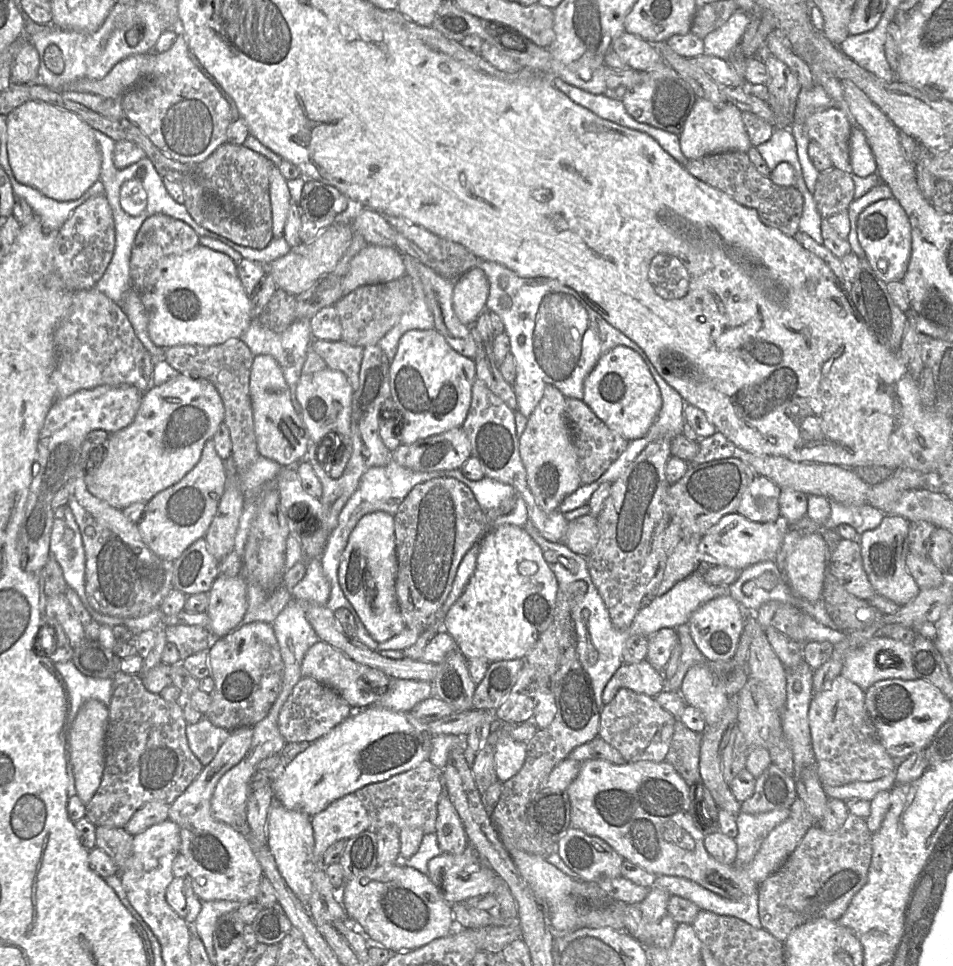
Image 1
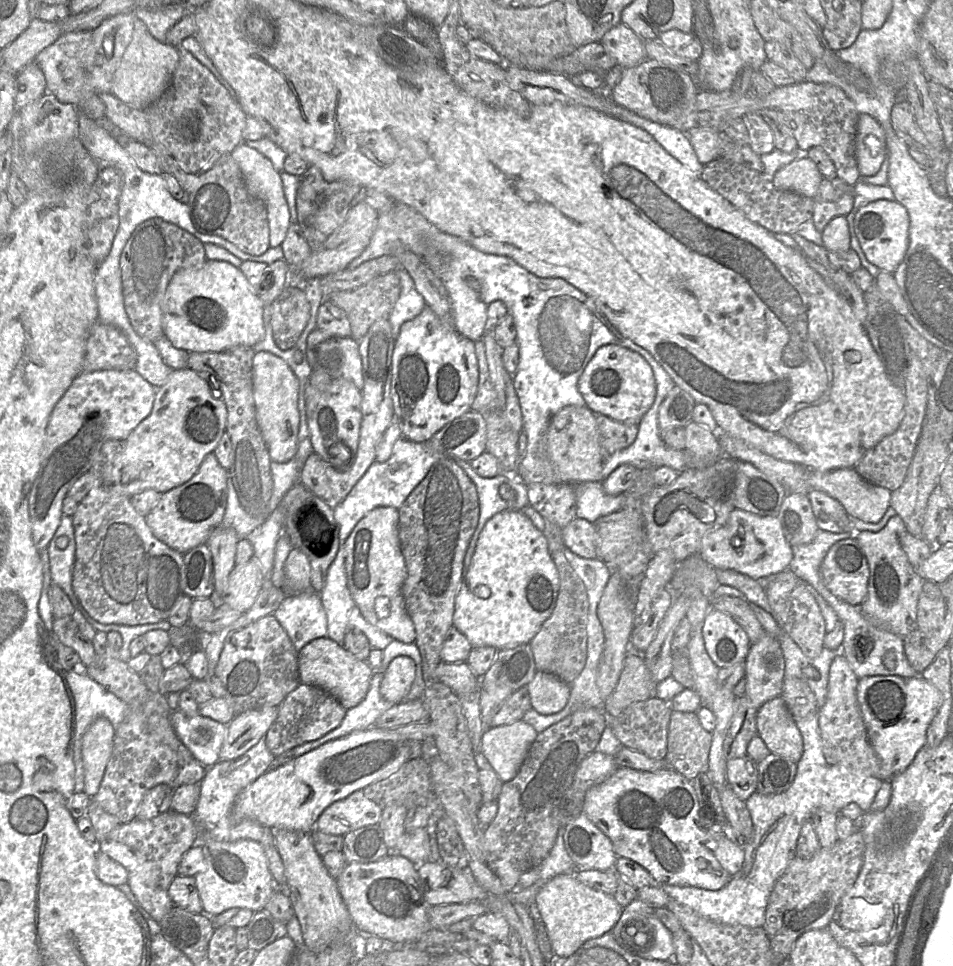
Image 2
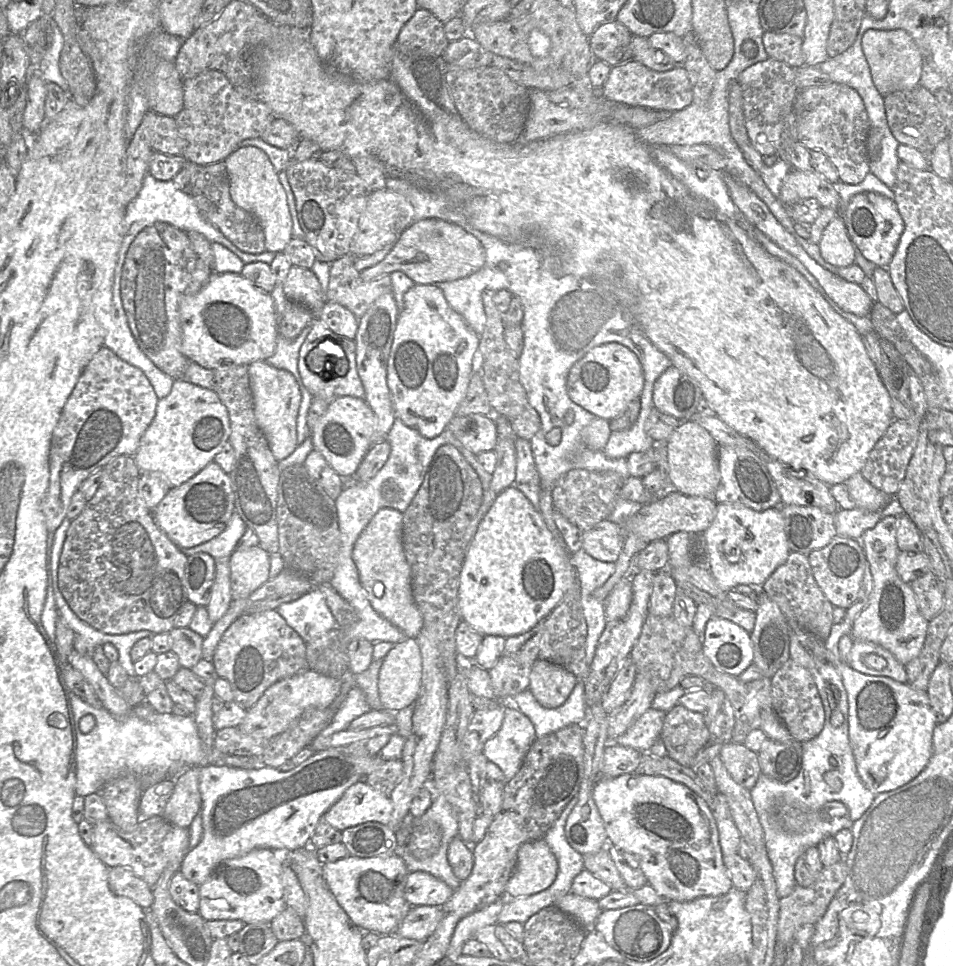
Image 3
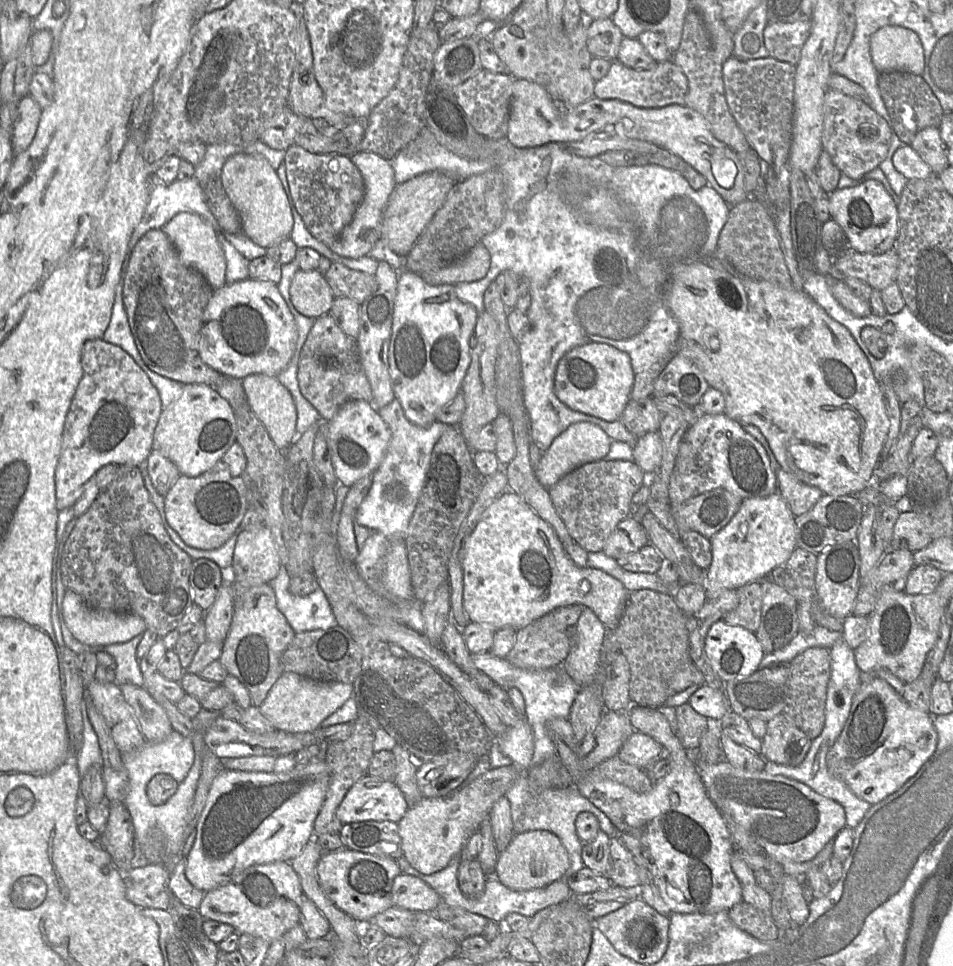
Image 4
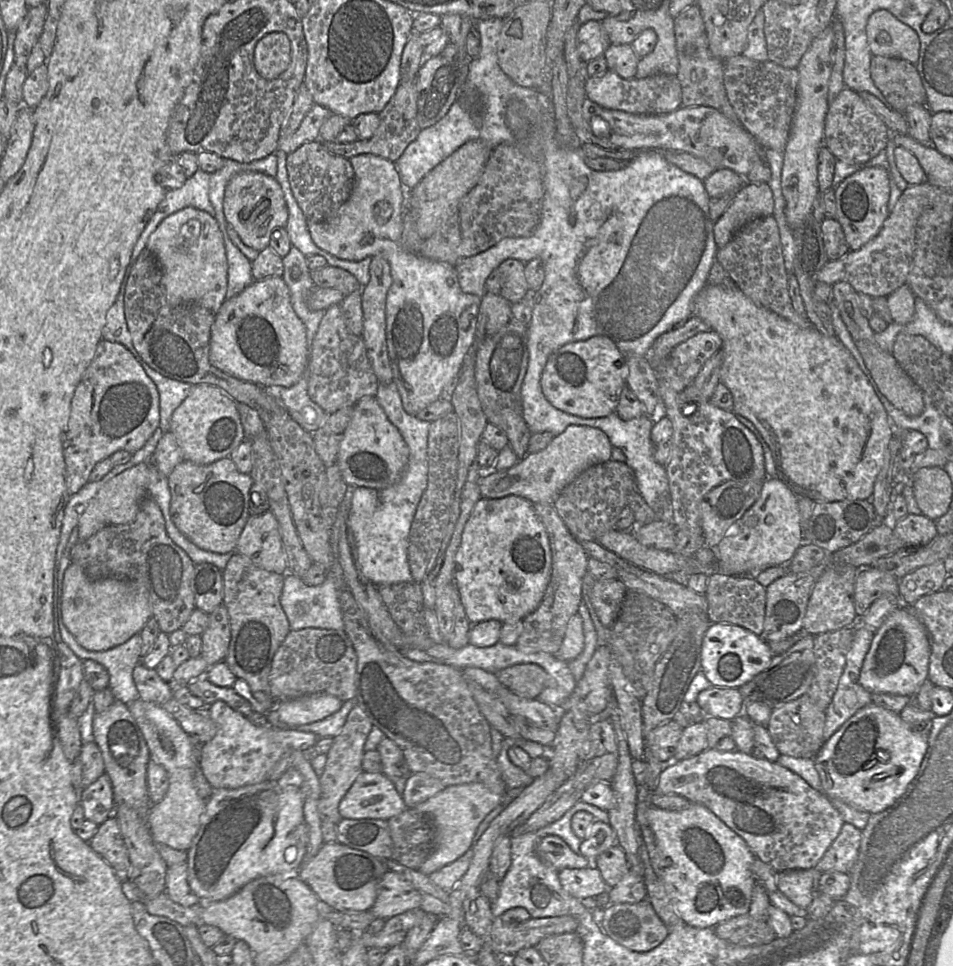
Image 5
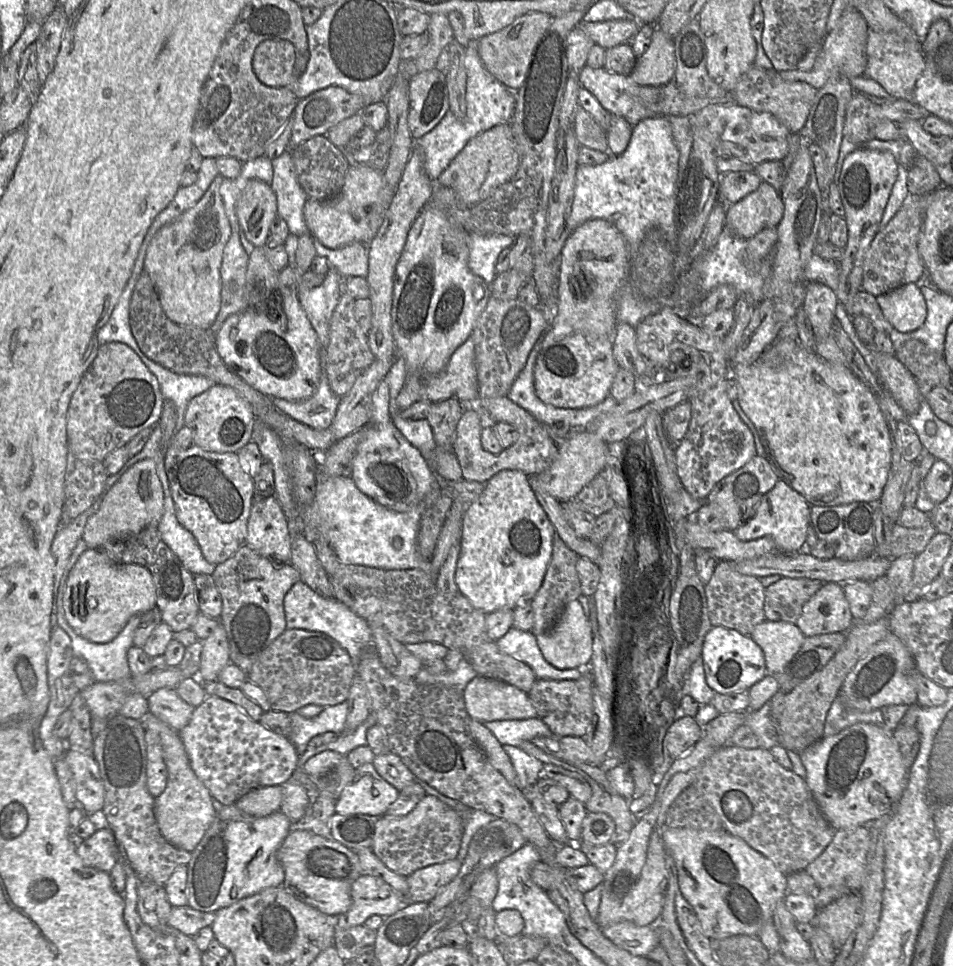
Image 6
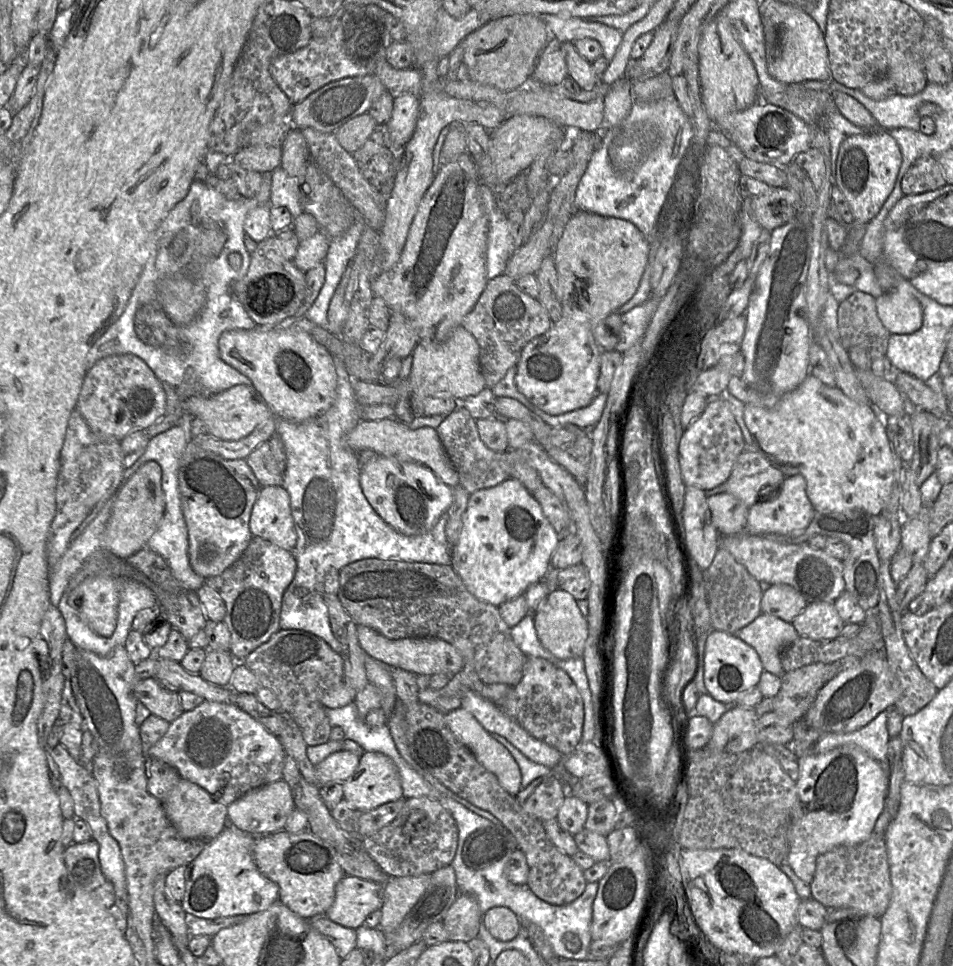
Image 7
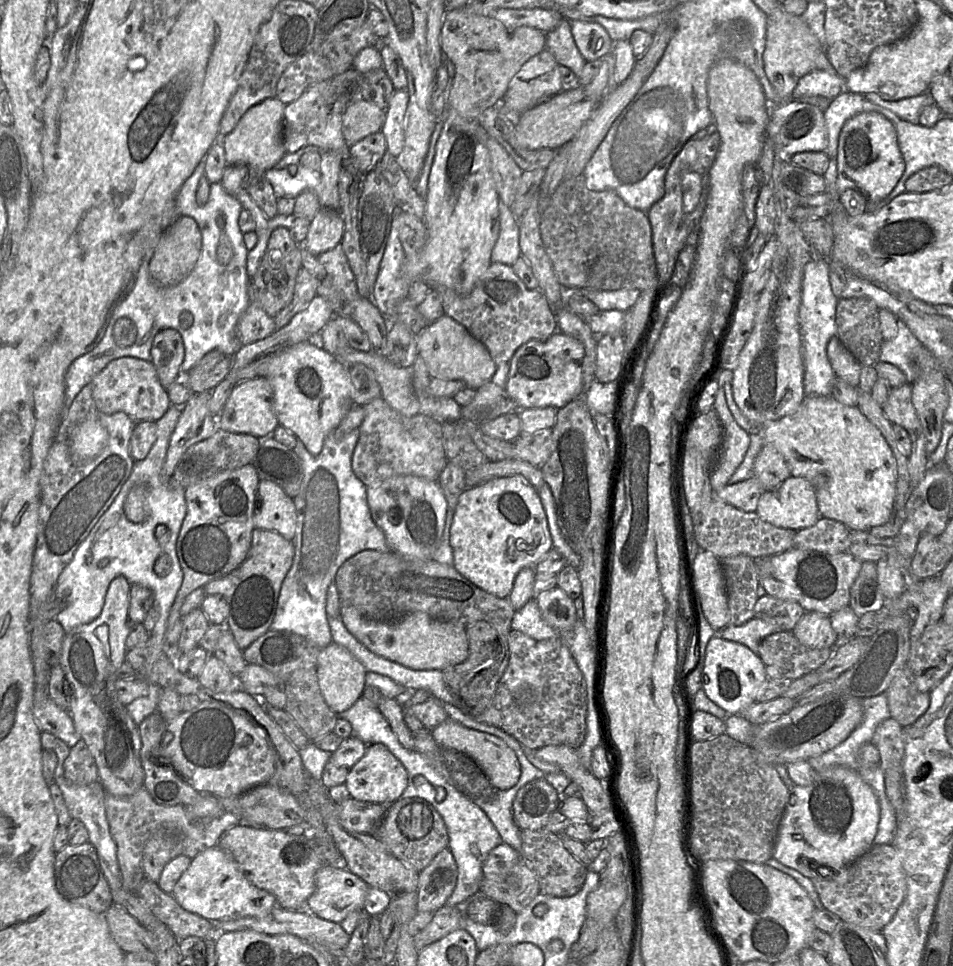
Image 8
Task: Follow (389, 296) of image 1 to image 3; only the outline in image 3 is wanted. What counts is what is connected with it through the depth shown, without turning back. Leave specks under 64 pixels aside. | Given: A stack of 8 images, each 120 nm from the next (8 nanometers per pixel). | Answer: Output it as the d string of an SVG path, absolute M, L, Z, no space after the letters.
M349 253L331 263L326 299L341 304L360 319L381 295L392 291L392 282L390 275L383 275L369 281L363 280L360 272L354 268L354 260L355 258Z

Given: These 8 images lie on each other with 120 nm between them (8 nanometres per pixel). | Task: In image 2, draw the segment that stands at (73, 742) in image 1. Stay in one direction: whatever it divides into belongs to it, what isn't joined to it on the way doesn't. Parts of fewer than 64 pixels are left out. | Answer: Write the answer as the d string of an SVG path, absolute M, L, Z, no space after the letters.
M99 717L83 736L84 793L90 797L96 795L104 777L113 750L114 730L107 718Z

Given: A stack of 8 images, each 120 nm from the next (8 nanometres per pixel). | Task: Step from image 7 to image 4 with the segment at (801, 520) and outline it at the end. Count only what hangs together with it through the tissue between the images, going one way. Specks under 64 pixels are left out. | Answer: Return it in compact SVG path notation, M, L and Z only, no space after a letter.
M778 491L766 497L743 499L730 522L710 538L712 562L705 572L706 600L726 590L735 590L751 582L760 581L792 555L796 542L795 516Z

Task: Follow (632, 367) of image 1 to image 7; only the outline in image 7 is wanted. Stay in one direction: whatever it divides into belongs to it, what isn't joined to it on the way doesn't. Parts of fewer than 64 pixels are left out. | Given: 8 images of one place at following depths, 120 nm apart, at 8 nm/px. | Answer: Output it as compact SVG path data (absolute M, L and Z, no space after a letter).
M577 211L572 215L556 244L554 254L561 288L561 319L522 349L515 366L516 386L532 404L548 414L559 415L586 407L593 401L599 392L597 381L603 352L595 340L593 330L602 319L633 297L648 264L648 257L649 243L633 223L586 211Z

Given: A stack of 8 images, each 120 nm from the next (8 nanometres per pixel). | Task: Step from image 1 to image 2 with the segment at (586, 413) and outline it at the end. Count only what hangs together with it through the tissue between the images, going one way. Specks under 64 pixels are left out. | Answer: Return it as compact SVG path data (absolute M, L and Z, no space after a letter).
M596 414L595 417L604 464L607 457L634 442L638 425L615 421L601 414Z

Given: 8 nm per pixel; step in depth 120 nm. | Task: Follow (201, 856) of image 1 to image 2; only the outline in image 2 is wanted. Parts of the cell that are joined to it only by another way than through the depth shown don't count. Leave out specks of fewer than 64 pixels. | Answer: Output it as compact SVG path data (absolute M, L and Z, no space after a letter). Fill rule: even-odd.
M268 706L235 716L227 726L219 761L236 759L255 746L266 736L278 710L278 706ZM198 827L198 836L193 846L200 846L204 855L203 868L194 876L203 907L203 914L217 916L231 908L247 908L253 912L264 909L271 894L275 890L275 883L268 869L264 849L259 842L248 839L234 842L218 841L208 837Z

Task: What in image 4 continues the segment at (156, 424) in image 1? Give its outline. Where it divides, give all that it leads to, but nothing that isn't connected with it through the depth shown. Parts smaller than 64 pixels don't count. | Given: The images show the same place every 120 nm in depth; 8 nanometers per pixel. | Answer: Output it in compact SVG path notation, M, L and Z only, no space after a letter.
M189 384L183 385L181 396L162 410L154 431L153 449L171 460L180 475L197 477L221 461L236 437L236 417L229 402L213 387Z

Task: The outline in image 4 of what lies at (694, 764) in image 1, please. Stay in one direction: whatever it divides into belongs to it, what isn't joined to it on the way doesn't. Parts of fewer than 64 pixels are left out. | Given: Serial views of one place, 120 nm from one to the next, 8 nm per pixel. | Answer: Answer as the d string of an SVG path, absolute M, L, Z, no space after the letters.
M685 703L675 708L677 727L675 734L688 751L697 751L702 735L708 727L708 719Z

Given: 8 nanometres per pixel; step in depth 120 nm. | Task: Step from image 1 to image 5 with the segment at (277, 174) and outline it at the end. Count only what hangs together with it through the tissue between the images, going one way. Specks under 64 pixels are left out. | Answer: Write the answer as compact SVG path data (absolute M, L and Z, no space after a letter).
M246 171L233 175L225 188L223 207L227 222L244 244L257 251L266 248L272 231L285 227L288 220L288 208L281 186L275 177L262 172Z

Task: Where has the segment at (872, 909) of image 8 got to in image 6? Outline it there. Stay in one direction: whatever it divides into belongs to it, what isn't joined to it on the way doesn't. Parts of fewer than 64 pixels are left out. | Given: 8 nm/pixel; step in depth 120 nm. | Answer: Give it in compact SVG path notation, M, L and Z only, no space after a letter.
M862 826L854 829L837 829L829 845L805 871L814 879L818 889L845 886L859 891L865 877L870 840L870 830Z

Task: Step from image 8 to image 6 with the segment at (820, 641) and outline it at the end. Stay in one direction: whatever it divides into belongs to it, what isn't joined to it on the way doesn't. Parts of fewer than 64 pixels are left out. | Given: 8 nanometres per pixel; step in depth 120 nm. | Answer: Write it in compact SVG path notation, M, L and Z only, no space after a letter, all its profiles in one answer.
M824 583L806 602L796 625L807 636L847 632L854 624L843 584Z

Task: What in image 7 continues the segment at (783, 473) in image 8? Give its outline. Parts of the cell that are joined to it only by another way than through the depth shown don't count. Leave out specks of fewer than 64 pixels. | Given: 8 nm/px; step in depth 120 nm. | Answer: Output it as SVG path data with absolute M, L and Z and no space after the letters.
M759 450L742 452L733 466L730 477L725 482L725 492L750 508L759 499L774 491L785 478L786 476Z

